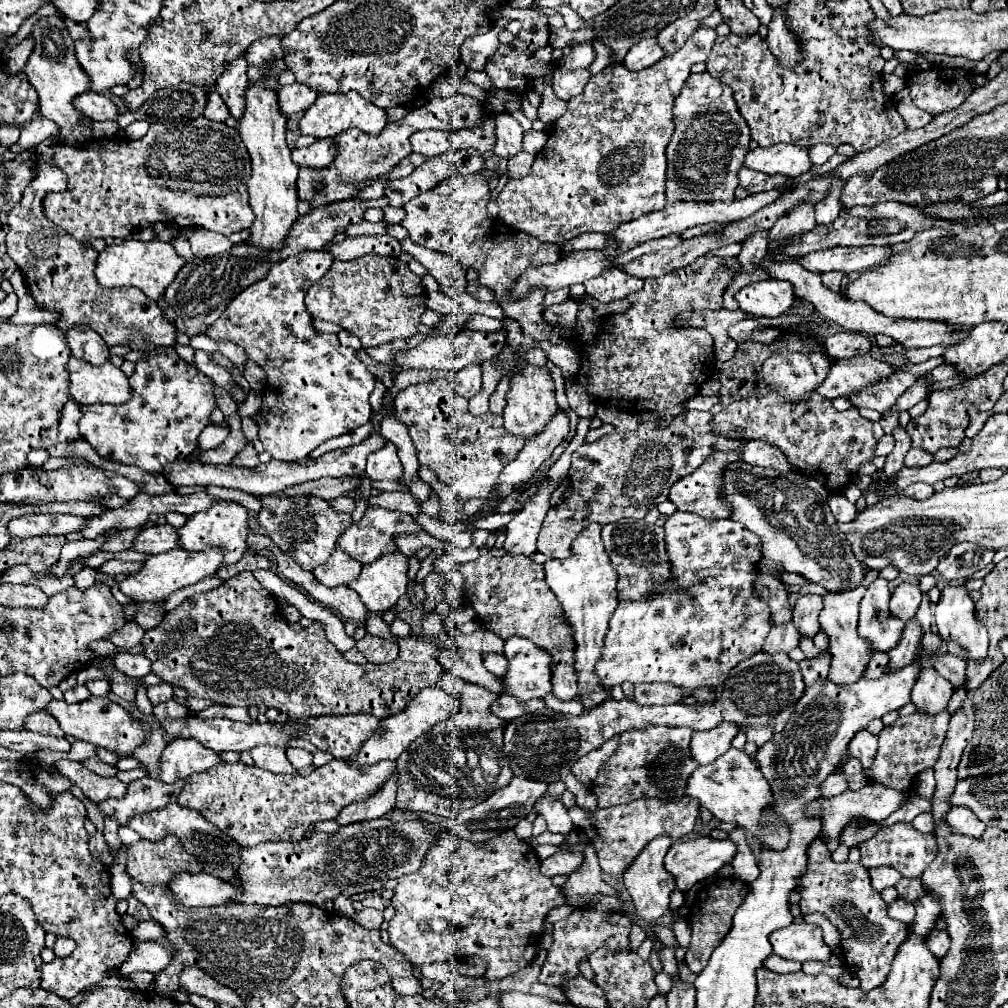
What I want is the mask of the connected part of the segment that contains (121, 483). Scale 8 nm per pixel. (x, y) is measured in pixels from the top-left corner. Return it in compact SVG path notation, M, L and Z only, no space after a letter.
M115 476L115 487L118 495L131 500L138 494L138 487L123 476Z

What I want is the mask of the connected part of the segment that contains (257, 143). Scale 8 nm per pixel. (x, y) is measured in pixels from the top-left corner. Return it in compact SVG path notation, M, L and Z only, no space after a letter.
M248 85L244 95L246 109L238 123L238 133L250 153L252 161L252 177L246 183L250 195L250 207L254 209L254 223L246 237L246 243L268 249L280 251L284 247L284 239L288 231L296 223L298 215L298 195L296 195L296 179L298 179L298 165L292 161L290 149L286 145L286 117L278 107L278 93L268 91L260 85Z

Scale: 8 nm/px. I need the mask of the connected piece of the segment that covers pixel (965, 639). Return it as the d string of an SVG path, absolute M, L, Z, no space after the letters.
M944 587L940 601L936 605L936 627L938 627L938 635L944 639L944 643L958 643L966 655L968 661L984 661L986 651L988 651L988 633L986 627L976 621L974 615L974 603L968 597L968 591L964 587Z

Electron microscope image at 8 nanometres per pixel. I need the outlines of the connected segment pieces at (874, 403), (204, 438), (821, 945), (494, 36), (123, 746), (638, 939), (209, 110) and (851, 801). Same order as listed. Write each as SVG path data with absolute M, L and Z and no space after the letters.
M940 357L928 359L920 365L912 365L908 363L908 367L904 365L902 369L896 369L888 379L878 381L874 387L866 387L864 391L856 393L850 397L852 405L856 405L858 409L866 407L866 409L874 409L880 415L888 415L892 411L892 407L896 405L896 399L910 387L914 385L914 381L928 373L930 369L934 369L936 365L942 365Z
M208 425L198 439L198 449L206 451L206 449L214 449L218 447L226 437L230 435L230 427L228 425Z
M792 923L776 929L770 935L770 943L776 955L788 961L828 961L832 949L822 939L822 929L808 923Z
M492 25L490 31L478 35L478 37L472 37L470 41L464 41L462 45L462 61L468 69L480 71L484 69L488 57L492 53L496 53L500 41L498 41L498 35L500 35L502 27L498 25Z
M90 697L84 703L76 703L76 705L68 705L64 701L52 699L46 705L46 709L56 717L56 721L60 723L60 727L66 735L88 741L96 747L104 747L118 757L130 757L134 753L134 749L140 747L144 743L144 739L148 737L148 731L144 729L142 721L136 719L130 711L126 711L118 703L110 701L108 697Z
M632 925L632 931L630 931L630 947L628 949L638 949L640 945L642 945L642 941L646 939L646 933L644 933L644 929L640 927L640 925Z
M210 91L208 95L208 107L204 111L204 117L210 119L210 121L226 121L230 115L228 115L228 105L224 103L222 95L216 93L216 91Z
M868 783L860 791L850 791L848 789L848 791L840 793L840 795L834 795L834 797L814 799L812 803L808 803L808 815L820 815L820 821L822 821L820 837L826 839L828 847L838 847L840 831L844 831L844 827L848 825L848 821L858 819L858 817L866 817L866 819L872 819L872 821L886 819L890 813L894 813L896 809L900 809L900 805L904 801L906 801L904 793L900 793L896 789L890 789L890 787L882 787L878 783Z

